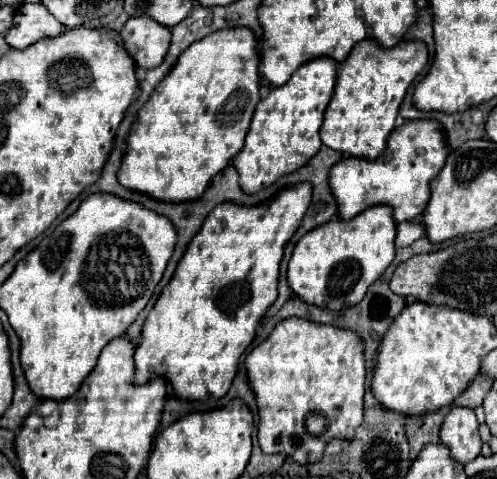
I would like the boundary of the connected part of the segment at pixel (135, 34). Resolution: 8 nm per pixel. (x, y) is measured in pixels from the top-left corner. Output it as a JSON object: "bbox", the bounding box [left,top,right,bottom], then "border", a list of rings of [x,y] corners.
{"bbox":[121,16,171,68],"border":[[[147,16],[129,18],[121,30],[125,52],[135,60],[137,68],[157,68],[167,54],[171,30],[155,24]]]}

